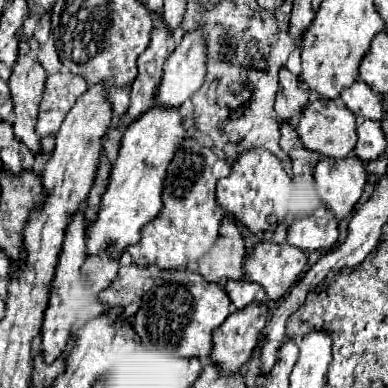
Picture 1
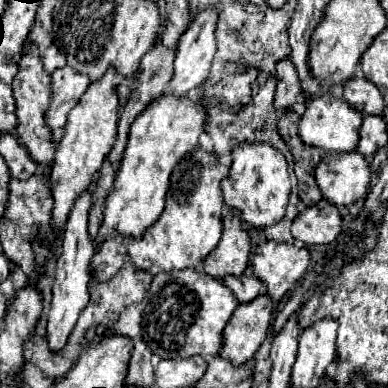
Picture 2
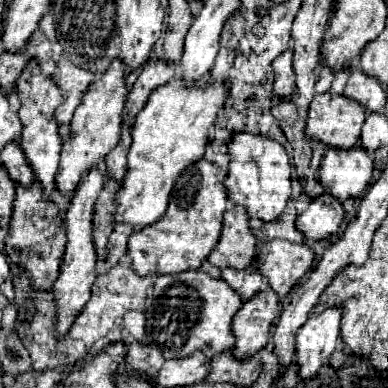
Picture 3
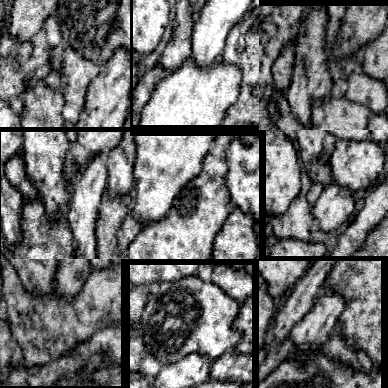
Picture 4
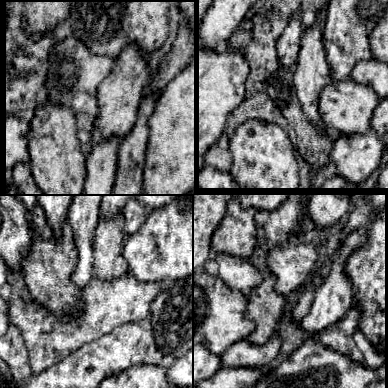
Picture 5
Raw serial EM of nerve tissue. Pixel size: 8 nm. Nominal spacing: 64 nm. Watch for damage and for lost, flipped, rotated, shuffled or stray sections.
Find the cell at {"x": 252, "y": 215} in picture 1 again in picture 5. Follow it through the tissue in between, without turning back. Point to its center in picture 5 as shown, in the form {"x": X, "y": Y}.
{"x": 264, "y": 164}

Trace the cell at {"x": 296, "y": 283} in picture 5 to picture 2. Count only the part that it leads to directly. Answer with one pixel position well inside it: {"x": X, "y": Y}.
{"x": 281, "y": 267}

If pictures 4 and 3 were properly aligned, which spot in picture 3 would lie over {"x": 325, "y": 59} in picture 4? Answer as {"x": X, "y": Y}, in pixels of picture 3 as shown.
{"x": 325, "y": 53}

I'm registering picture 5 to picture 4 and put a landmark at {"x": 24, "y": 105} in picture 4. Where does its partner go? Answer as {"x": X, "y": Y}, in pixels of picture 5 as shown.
{"x": 30, "y": 110}

